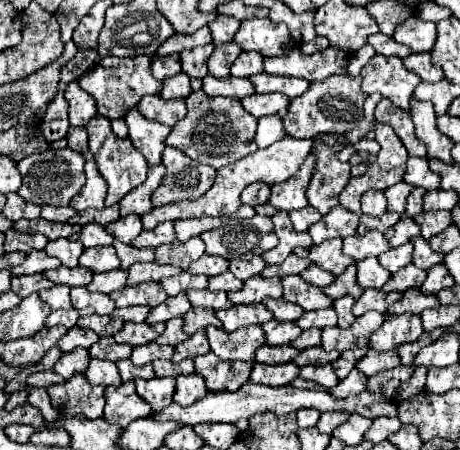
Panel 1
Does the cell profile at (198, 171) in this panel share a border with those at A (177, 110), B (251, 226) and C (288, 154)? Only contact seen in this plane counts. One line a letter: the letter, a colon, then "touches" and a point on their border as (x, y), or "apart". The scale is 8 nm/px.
A: apart
B: apart
C: touches (191, 199)

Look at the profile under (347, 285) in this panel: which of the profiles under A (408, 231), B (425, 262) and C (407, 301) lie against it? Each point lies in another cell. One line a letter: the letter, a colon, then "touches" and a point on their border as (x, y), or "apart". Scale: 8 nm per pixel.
A: apart
B: apart
C: apart

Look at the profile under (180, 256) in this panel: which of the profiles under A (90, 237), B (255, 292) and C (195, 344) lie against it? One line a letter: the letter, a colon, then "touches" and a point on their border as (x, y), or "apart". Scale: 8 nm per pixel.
A: apart
B: apart
C: apart

